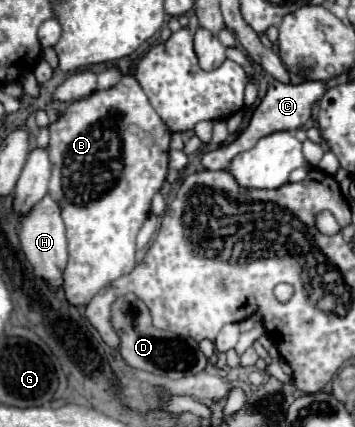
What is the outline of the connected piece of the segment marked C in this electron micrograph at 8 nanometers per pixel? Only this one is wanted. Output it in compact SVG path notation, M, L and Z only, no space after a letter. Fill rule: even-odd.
M274 80L270 86L268 86L268 92L266 96L262 98L262 102L258 104L258 108L254 110L252 118L250 118L250 124L246 126L244 132L240 132L236 136L234 142L230 144L222 144L218 146L216 150L210 150L202 156L202 166L208 168L208 170L224 170L230 166L230 162L234 160L234 156L238 156L240 152L246 152L250 150L260 138L272 134L272 132L280 132L280 130L296 130L300 128L308 118L310 118L310 110L312 110L312 104L322 98L326 90L326 84L324 82L304 82L304 84L282 84L278 80Z

